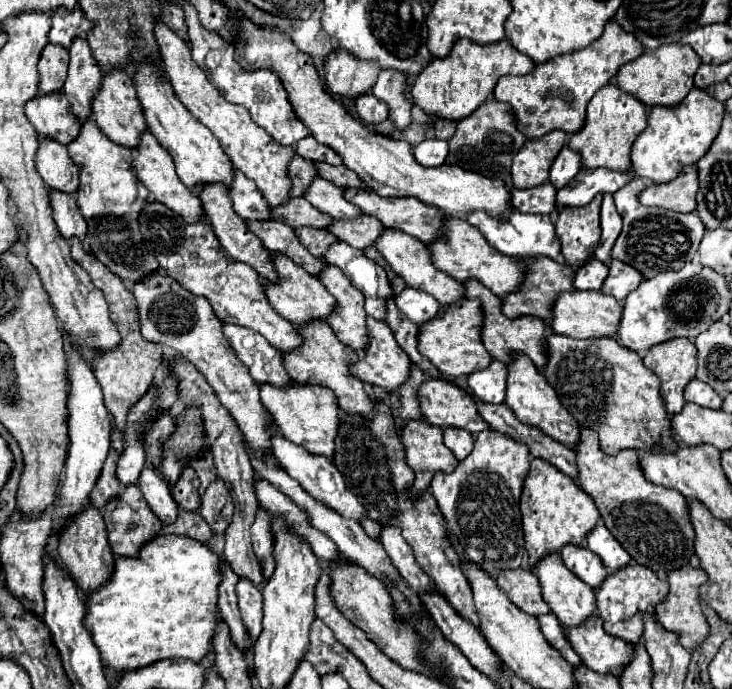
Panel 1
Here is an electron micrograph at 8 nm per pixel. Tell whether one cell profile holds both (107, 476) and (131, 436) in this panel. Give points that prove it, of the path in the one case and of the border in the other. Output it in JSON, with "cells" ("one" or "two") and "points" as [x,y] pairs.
{"cells":"two","points":[[122,487],[120,480],[116,475],[116,469],[118,461],[122,458],[124,448],[123,430]]}

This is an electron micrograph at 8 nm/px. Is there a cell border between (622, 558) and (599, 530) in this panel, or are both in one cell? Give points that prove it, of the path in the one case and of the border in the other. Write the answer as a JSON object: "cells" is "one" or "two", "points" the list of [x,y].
{"cells":"one","points":[[622,556],[615,554],[604,548]]}

